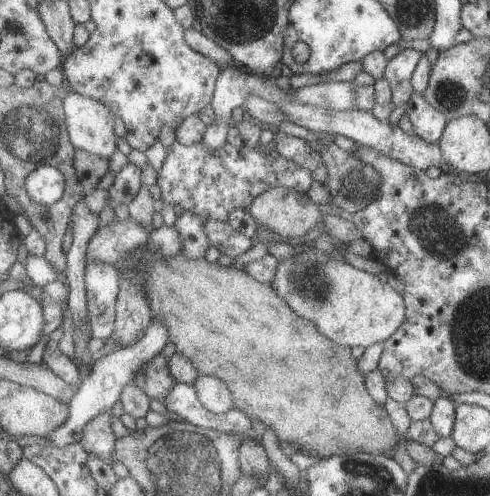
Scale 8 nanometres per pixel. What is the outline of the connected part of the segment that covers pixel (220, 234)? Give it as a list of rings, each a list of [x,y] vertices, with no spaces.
[[[218,220],[207,221],[205,223],[206,235],[210,238],[210,243],[217,248],[219,252],[234,259],[237,258],[239,254],[245,254],[247,250],[251,250],[254,238],[240,233],[229,223]]]

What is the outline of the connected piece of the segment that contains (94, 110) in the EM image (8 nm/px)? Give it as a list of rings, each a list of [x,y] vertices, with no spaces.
[[[70,91],[64,100],[68,130],[77,149],[110,159],[119,146],[116,114],[103,101]]]

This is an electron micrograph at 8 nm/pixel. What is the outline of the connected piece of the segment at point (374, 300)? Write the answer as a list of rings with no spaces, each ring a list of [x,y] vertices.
[[[323,249],[311,250],[297,258],[289,256],[280,261],[277,276],[271,285],[298,315],[316,322],[325,336],[344,347],[363,346],[368,349],[371,345],[385,342],[404,325],[407,318],[404,295],[401,296],[378,275],[358,269],[345,260],[335,260],[331,253]]]

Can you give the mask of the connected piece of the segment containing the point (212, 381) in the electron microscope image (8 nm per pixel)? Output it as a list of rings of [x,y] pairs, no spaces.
[[[200,375],[195,384],[201,402],[215,414],[235,408],[235,398],[228,382],[215,375]]]

